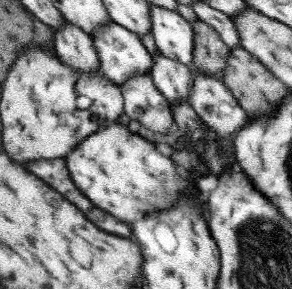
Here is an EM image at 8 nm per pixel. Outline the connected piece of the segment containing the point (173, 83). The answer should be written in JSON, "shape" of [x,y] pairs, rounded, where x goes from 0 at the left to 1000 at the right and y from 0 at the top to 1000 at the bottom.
{"shape":[[[551,180],[531,190],[527,208],[521,260],[531,298],[579,343],[579,353],[606,356],[613,343],[651,346],[668,273],[654,232]]]}

